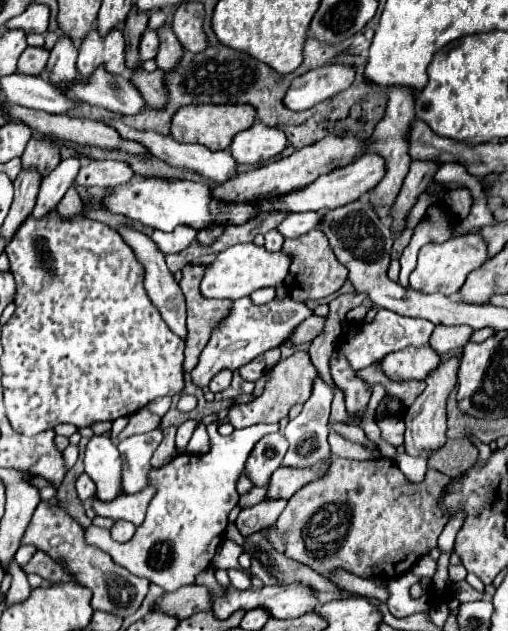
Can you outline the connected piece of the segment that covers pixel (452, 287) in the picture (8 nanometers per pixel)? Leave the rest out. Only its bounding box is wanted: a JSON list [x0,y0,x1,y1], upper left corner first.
[409,232,487,296]

